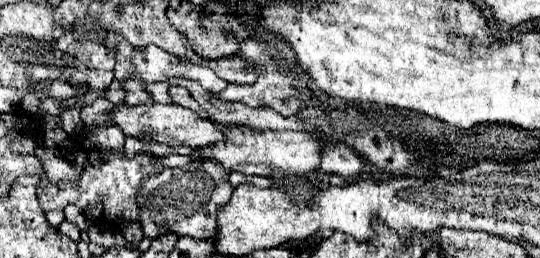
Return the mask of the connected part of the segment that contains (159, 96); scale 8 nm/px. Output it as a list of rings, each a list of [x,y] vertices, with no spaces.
[[[157,82],[157,84],[147,84],[145,90],[149,92],[153,102],[161,102],[161,104],[171,104],[171,96],[167,94],[169,84],[167,82]]]

